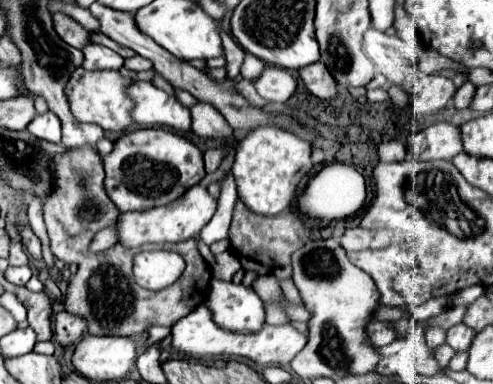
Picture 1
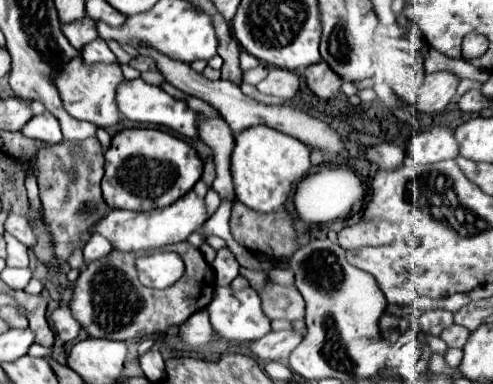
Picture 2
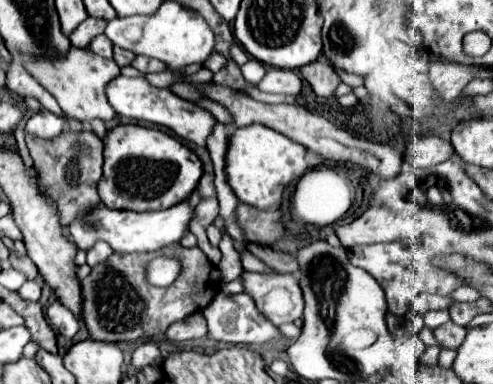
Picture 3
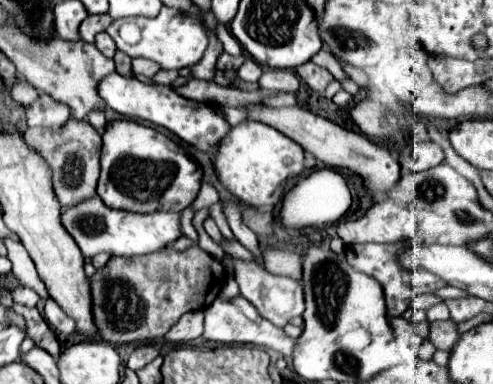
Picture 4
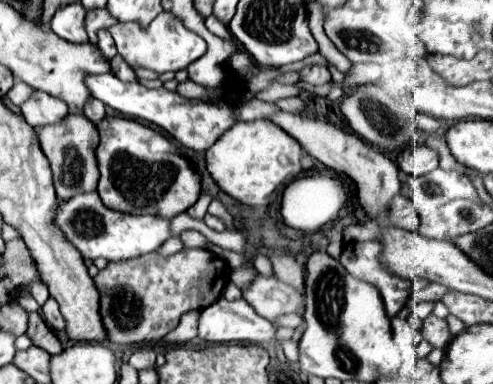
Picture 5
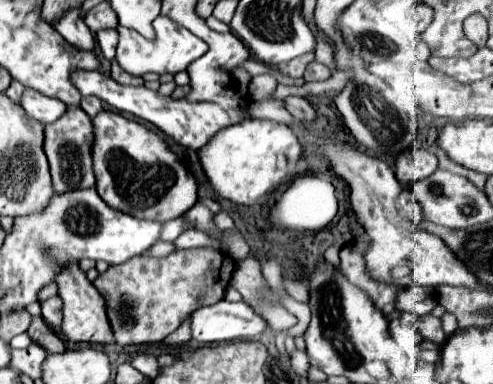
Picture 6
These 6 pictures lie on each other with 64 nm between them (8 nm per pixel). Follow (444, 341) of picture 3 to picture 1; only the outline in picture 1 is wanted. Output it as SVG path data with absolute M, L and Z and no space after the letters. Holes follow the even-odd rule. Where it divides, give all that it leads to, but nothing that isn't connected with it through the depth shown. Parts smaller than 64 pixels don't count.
M458 324L458 326L452 326L452 328L446 332L446 342L448 342L456 352L468 352L474 336L476 336L476 332L474 332L472 328L468 328L466 324Z

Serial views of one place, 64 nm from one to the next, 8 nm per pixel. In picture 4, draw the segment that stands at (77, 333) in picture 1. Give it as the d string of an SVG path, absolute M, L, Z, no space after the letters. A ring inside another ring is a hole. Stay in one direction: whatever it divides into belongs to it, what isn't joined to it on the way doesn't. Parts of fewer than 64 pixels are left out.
M48 298L46 300L46 306L44 306L44 316L46 316L46 322L50 324L50 328L58 334L64 334L64 336L70 336L74 334L76 330L76 322L52 300Z

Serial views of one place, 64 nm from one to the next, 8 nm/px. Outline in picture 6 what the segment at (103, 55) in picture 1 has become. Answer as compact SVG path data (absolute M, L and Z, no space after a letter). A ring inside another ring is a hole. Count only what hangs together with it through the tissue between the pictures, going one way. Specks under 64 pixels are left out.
M100 30L96 32L96 40L104 58L112 60L116 54L116 30Z

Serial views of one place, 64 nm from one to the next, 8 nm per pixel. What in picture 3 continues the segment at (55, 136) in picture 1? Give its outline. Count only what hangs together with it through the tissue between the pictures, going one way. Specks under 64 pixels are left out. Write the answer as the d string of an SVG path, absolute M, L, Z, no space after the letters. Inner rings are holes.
M40 110L38 114L30 116L26 122L26 132L44 140L52 140L60 136L62 128L64 128L64 120L60 120L56 114L48 110Z

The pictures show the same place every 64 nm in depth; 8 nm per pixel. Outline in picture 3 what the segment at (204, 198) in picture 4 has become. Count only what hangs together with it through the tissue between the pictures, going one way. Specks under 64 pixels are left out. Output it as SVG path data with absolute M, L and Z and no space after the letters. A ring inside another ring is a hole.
M204 174L204 176L200 178L200 184L198 184L198 188L200 188L200 194L202 194L202 198L214 196L214 174Z

